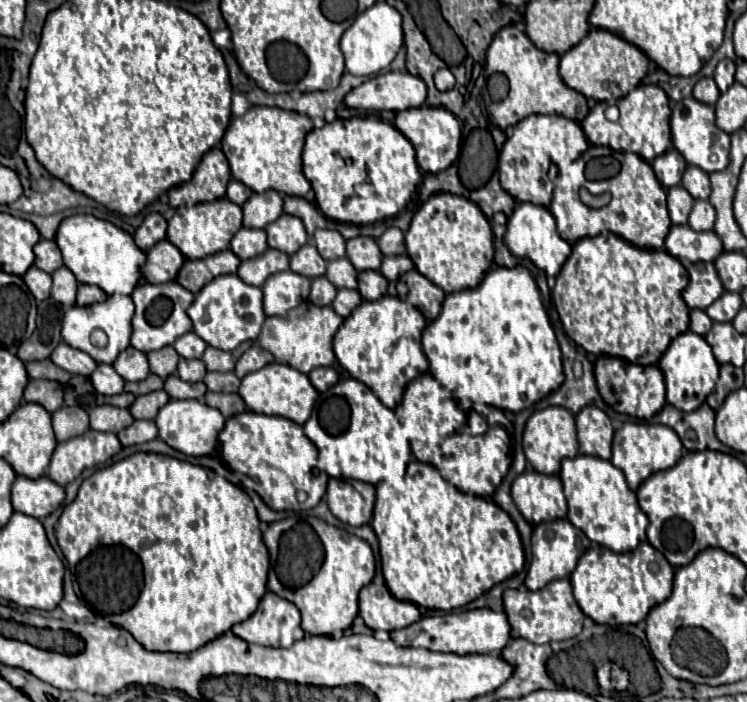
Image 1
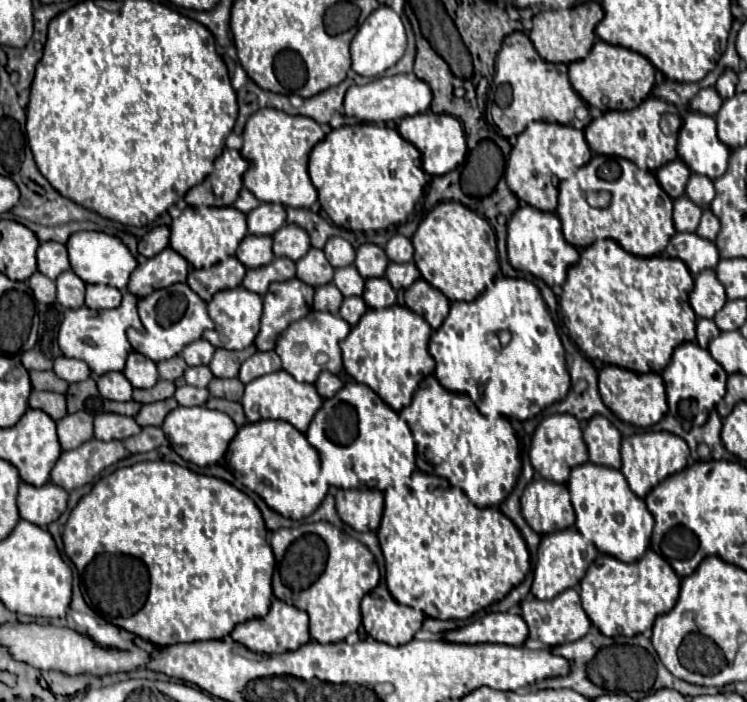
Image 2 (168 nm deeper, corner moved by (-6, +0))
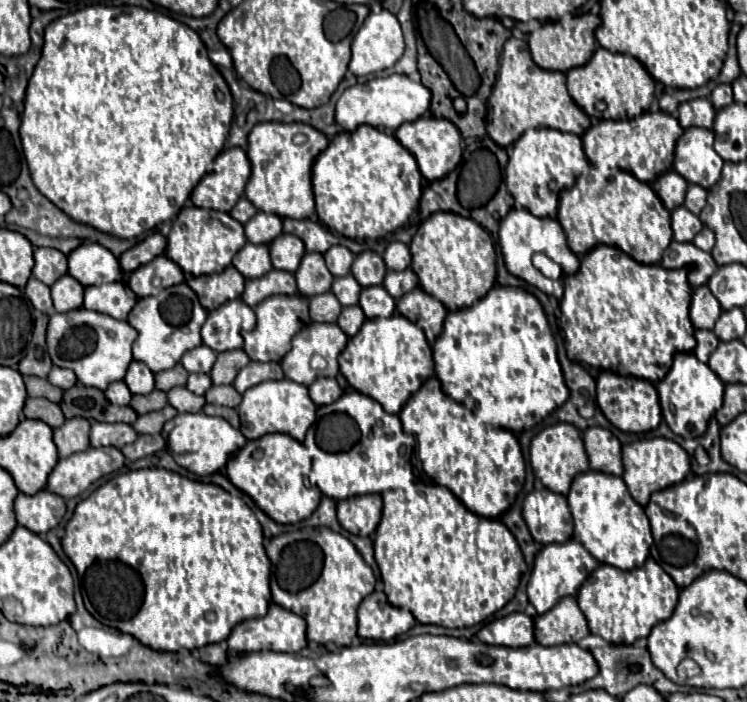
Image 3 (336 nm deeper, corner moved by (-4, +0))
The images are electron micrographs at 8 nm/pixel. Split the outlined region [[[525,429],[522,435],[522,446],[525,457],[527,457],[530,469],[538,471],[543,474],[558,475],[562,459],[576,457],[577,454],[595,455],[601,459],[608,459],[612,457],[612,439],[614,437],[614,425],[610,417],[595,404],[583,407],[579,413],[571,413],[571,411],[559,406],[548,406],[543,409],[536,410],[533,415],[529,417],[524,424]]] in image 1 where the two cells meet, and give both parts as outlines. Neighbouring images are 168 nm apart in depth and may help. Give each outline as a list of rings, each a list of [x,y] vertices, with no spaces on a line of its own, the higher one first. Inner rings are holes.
[[[592,404],[576,413],[575,419],[579,454],[610,460],[615,428],[607,413]]]
[[[548,406],[536,410],[524,426],[522,446],[530,469],[543,474],[558,475],[562,459],[579,454],[575,414],[564,407]]]

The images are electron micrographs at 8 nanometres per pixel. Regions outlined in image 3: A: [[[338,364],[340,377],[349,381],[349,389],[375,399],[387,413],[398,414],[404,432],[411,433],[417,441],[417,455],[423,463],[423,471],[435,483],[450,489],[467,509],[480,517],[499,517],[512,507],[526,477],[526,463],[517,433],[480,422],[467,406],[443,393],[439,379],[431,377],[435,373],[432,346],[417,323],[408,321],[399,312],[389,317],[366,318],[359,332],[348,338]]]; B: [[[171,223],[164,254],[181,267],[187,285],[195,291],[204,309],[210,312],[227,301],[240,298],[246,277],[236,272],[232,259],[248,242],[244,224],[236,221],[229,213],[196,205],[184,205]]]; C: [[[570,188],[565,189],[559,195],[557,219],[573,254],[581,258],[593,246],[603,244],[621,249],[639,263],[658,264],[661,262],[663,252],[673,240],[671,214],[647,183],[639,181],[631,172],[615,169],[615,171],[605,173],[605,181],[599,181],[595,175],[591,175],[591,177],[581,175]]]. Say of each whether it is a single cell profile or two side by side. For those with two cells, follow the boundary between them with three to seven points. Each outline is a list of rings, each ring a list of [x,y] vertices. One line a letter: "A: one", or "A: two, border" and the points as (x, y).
A: two, border (430, 377), (406, 401), (398, 414)
B: two, border (232, 264), (214, 274), (185, 277)
C: one

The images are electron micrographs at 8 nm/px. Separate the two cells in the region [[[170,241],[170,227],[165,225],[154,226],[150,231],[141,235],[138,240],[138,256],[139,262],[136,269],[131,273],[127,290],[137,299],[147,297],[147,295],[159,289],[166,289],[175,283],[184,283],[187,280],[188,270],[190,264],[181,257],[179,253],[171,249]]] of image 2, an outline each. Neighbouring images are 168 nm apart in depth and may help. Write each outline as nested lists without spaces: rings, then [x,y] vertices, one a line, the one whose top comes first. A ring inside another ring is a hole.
[[[165,225],[154,226],[150,231],[141,235],[138,240],[139,258],[151,258],[161,253],[169,246],[170,227]]]
[[[167,246],[151,258],[141,258],[131,273],[127,290],[137,299],[159,289],[166,289],[175,283],[187,280],[190,264],[179,253]]]

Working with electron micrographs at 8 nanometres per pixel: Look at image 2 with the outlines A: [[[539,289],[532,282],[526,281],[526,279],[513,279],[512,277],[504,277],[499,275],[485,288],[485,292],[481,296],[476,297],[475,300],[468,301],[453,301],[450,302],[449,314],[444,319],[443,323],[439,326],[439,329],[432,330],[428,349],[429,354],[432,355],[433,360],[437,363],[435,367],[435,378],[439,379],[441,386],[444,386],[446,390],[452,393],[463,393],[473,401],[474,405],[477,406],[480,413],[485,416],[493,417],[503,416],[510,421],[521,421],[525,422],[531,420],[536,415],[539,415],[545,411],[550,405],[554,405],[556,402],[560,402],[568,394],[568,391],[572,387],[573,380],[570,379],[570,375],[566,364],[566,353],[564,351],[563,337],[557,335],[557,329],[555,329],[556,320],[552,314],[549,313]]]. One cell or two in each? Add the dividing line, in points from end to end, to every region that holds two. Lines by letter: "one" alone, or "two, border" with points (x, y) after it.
A: one

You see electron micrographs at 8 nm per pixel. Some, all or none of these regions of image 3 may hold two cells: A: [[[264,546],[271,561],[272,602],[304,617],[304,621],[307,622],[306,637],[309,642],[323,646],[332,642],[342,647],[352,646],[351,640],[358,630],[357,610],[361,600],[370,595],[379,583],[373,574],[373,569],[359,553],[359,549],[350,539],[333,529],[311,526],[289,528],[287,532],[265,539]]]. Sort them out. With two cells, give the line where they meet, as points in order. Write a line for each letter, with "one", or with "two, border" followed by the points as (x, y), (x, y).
A: one

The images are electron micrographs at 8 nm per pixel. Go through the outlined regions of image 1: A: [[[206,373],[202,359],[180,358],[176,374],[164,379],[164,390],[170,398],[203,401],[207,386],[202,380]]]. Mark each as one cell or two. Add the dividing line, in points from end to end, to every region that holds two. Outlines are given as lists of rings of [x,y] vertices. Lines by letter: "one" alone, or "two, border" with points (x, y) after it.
A: two, border (175, 374), (178, 374), (184, 380), (201, 381)

